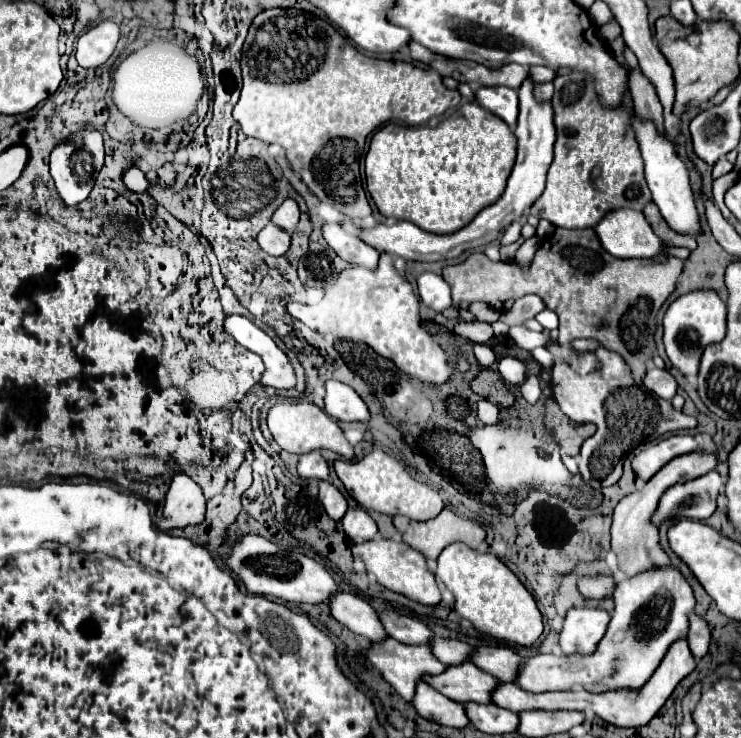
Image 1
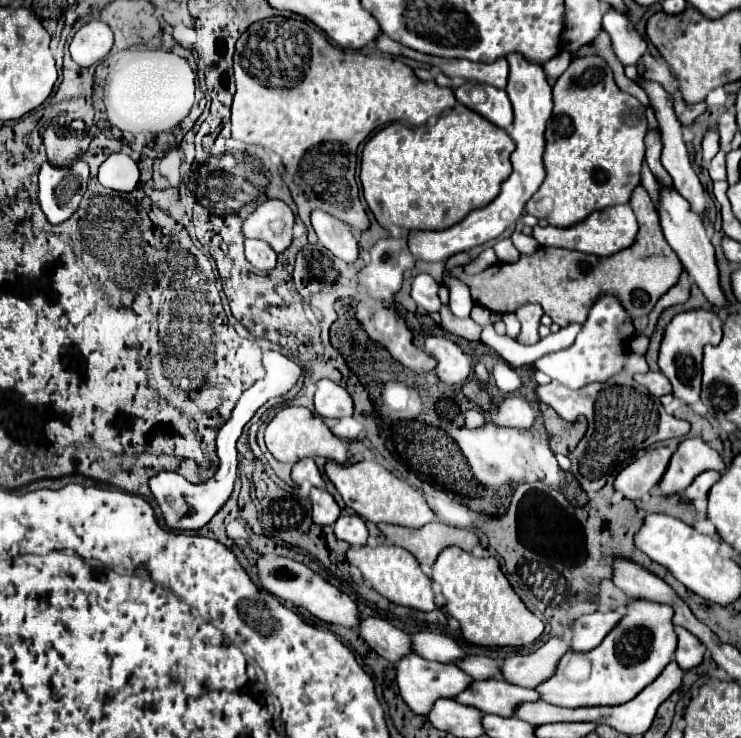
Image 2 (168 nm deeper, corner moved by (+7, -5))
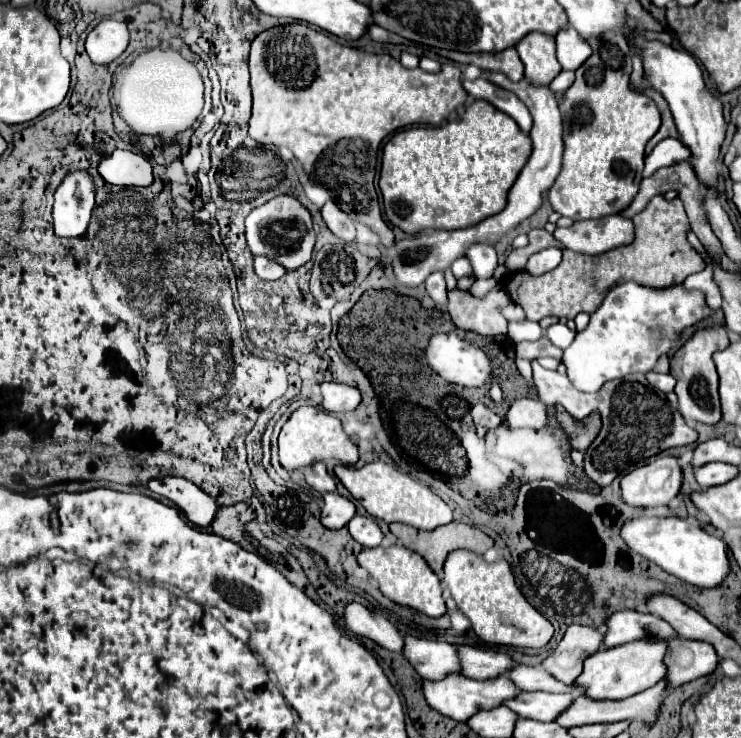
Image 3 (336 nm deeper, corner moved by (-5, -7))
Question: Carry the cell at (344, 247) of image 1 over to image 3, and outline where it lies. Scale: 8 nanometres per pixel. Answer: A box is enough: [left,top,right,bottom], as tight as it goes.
[322,201,356,243]

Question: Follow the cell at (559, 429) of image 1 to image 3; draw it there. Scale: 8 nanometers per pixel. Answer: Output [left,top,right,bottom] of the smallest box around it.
[556,407,600,451]

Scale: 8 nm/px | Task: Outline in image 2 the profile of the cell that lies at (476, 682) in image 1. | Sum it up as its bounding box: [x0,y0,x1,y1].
[456,679,538,717]

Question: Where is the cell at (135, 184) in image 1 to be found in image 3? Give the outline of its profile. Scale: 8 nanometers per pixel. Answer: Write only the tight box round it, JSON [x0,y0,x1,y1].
[98,149,152,187]

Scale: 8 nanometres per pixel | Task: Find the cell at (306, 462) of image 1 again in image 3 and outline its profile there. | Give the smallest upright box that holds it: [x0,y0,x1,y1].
[304,463,336,493]

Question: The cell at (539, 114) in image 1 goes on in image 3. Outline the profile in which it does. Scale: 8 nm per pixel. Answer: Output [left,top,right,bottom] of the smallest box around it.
[516,35,562,87]

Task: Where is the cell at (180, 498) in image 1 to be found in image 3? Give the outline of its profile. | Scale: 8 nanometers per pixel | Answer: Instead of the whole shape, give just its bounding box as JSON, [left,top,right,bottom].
[148,477,220,529]

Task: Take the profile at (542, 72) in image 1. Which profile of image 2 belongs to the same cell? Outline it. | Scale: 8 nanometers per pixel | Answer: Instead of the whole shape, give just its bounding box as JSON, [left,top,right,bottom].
[544,51,572,77]

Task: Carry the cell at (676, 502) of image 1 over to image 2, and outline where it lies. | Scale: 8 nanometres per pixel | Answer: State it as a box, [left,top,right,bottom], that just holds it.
[684,471,720,501]

